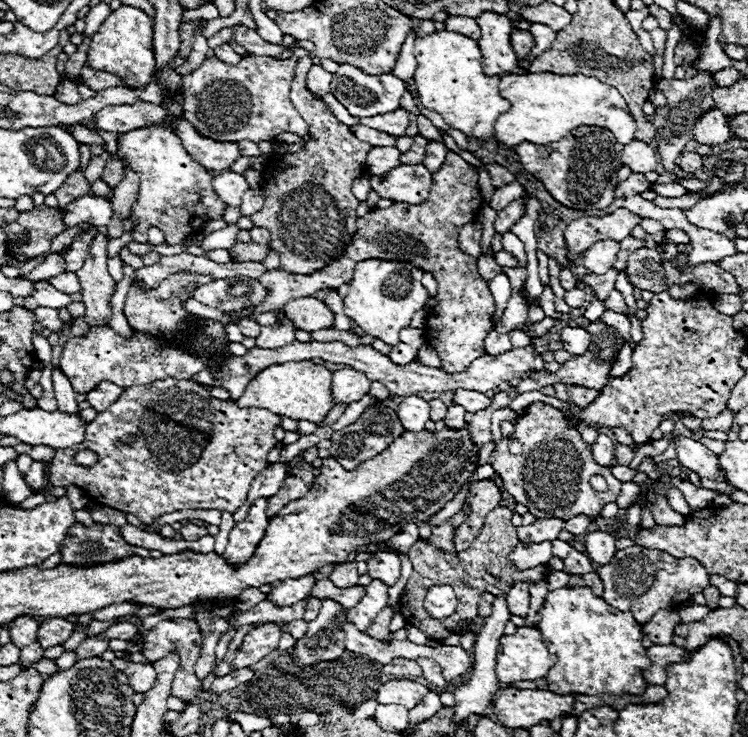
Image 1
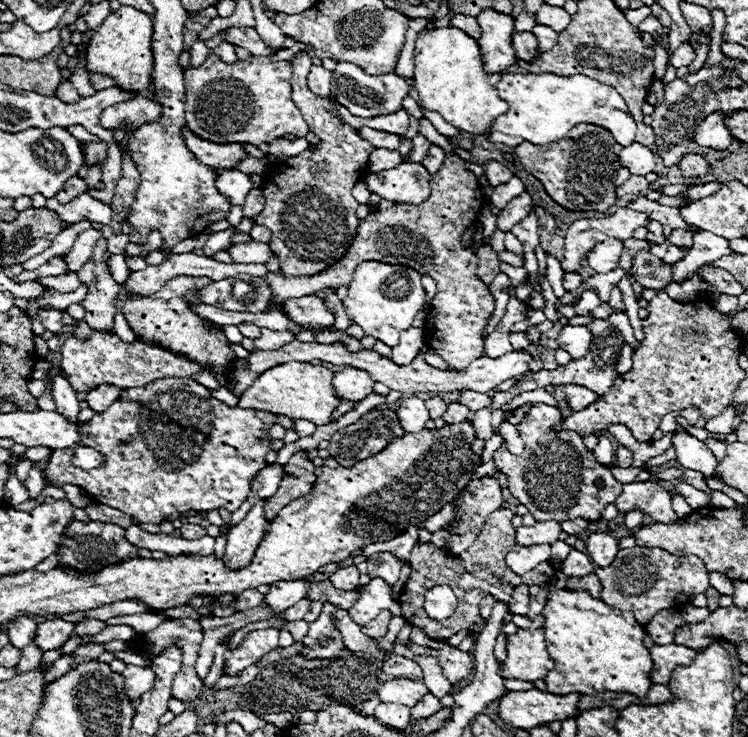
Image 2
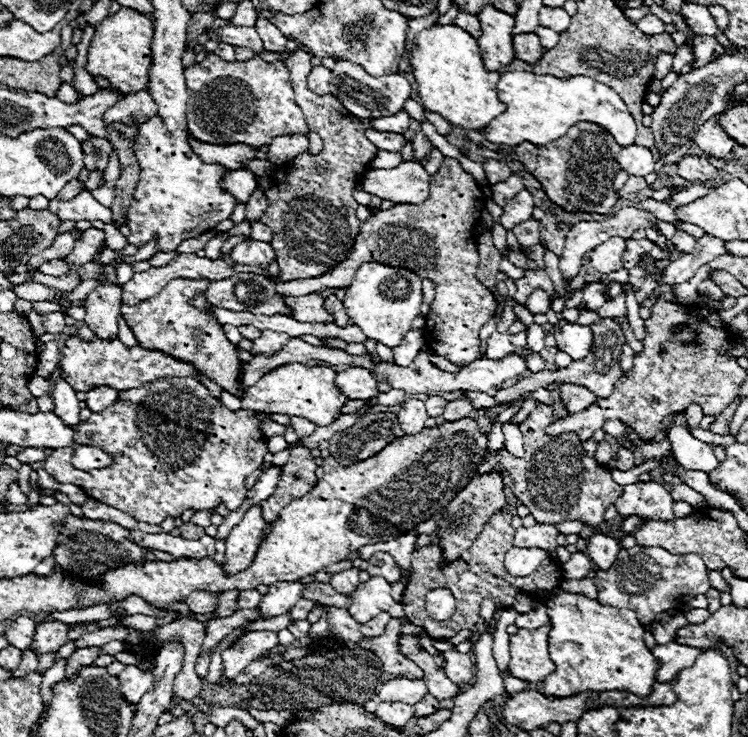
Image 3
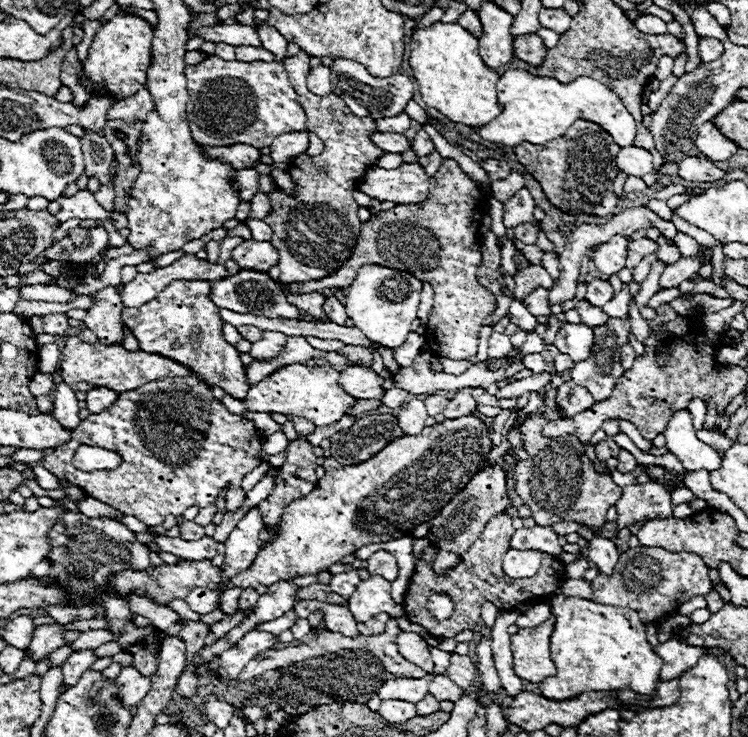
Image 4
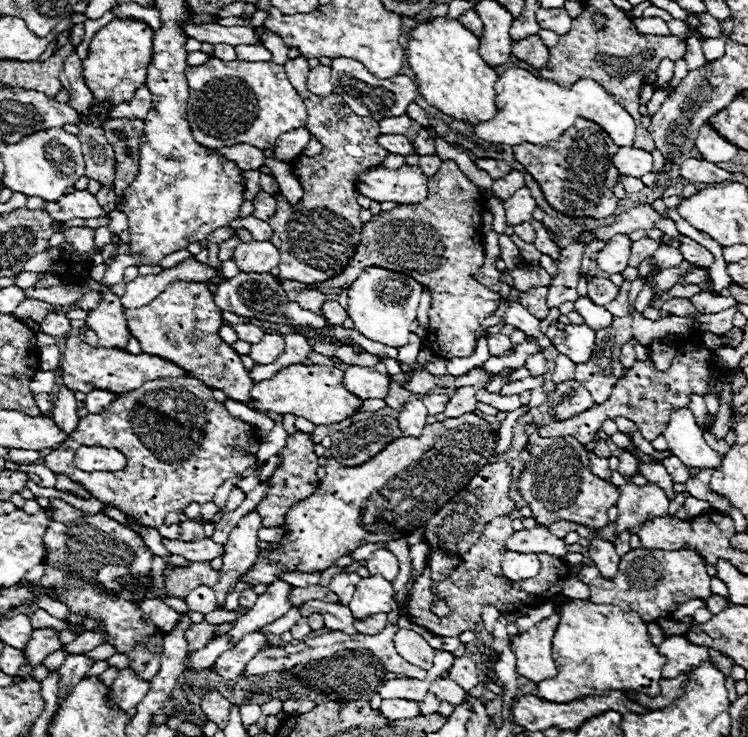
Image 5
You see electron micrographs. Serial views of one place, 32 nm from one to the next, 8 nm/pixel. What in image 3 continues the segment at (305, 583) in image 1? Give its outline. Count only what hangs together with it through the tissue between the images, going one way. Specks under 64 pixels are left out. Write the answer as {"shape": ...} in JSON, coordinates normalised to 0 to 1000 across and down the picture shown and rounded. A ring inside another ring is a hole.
{"shape":[[[366,790],[366,795],[358,795],[358,806],[348,811],[348,839],[358,841],[382,833],[401,814],[404,801],[406,795],[398,790]]]}

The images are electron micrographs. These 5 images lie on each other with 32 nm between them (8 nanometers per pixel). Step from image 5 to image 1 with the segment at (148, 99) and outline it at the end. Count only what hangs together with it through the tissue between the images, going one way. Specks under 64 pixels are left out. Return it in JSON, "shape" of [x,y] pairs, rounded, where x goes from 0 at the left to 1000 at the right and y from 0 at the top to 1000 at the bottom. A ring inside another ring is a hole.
{"shape":[[[179,138],[179,141],[158,141],[158,144],[142,144],[131,152],[128,168],[134,176],[142,179],[174,179],[190,171],[211,168],[222,160],[222,152],[214,144],[206,144],[201,138]]]}

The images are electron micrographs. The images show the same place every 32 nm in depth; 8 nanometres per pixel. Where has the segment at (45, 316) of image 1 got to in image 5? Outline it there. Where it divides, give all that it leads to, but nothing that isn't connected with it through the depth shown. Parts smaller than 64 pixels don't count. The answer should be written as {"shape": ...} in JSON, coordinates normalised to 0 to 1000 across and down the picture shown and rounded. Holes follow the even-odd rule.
{"shape":[[[64,426],[53,440],[53,448],[70,459],[86,459],[94,445],[94,434],[86,426]]]}

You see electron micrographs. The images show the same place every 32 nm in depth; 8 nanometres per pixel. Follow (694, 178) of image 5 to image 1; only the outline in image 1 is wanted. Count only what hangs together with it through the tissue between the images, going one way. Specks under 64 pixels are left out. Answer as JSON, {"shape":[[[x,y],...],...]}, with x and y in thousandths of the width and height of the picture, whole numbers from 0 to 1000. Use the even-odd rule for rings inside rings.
{"shape":[[[914,206],[912,214],[906,217],[906,228],[917,236],[928,236],[928,233],[936,233],[941,231],[941,223],[939,223],[939,212],[936,209],[928,209],[928,206]]]}

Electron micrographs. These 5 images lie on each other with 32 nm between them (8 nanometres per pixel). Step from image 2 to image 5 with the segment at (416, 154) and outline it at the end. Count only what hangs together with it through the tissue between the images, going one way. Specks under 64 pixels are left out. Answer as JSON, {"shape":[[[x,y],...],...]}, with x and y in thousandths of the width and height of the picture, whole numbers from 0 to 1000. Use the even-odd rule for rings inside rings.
{"shape":[[[561,176],[561,182],[553,187],[553,198],[559,201],[559,209],[561,212],[572,212],[572,209],[580,209],[583,206],[580,187],[575,187],[575,182],[570,176]]]}

